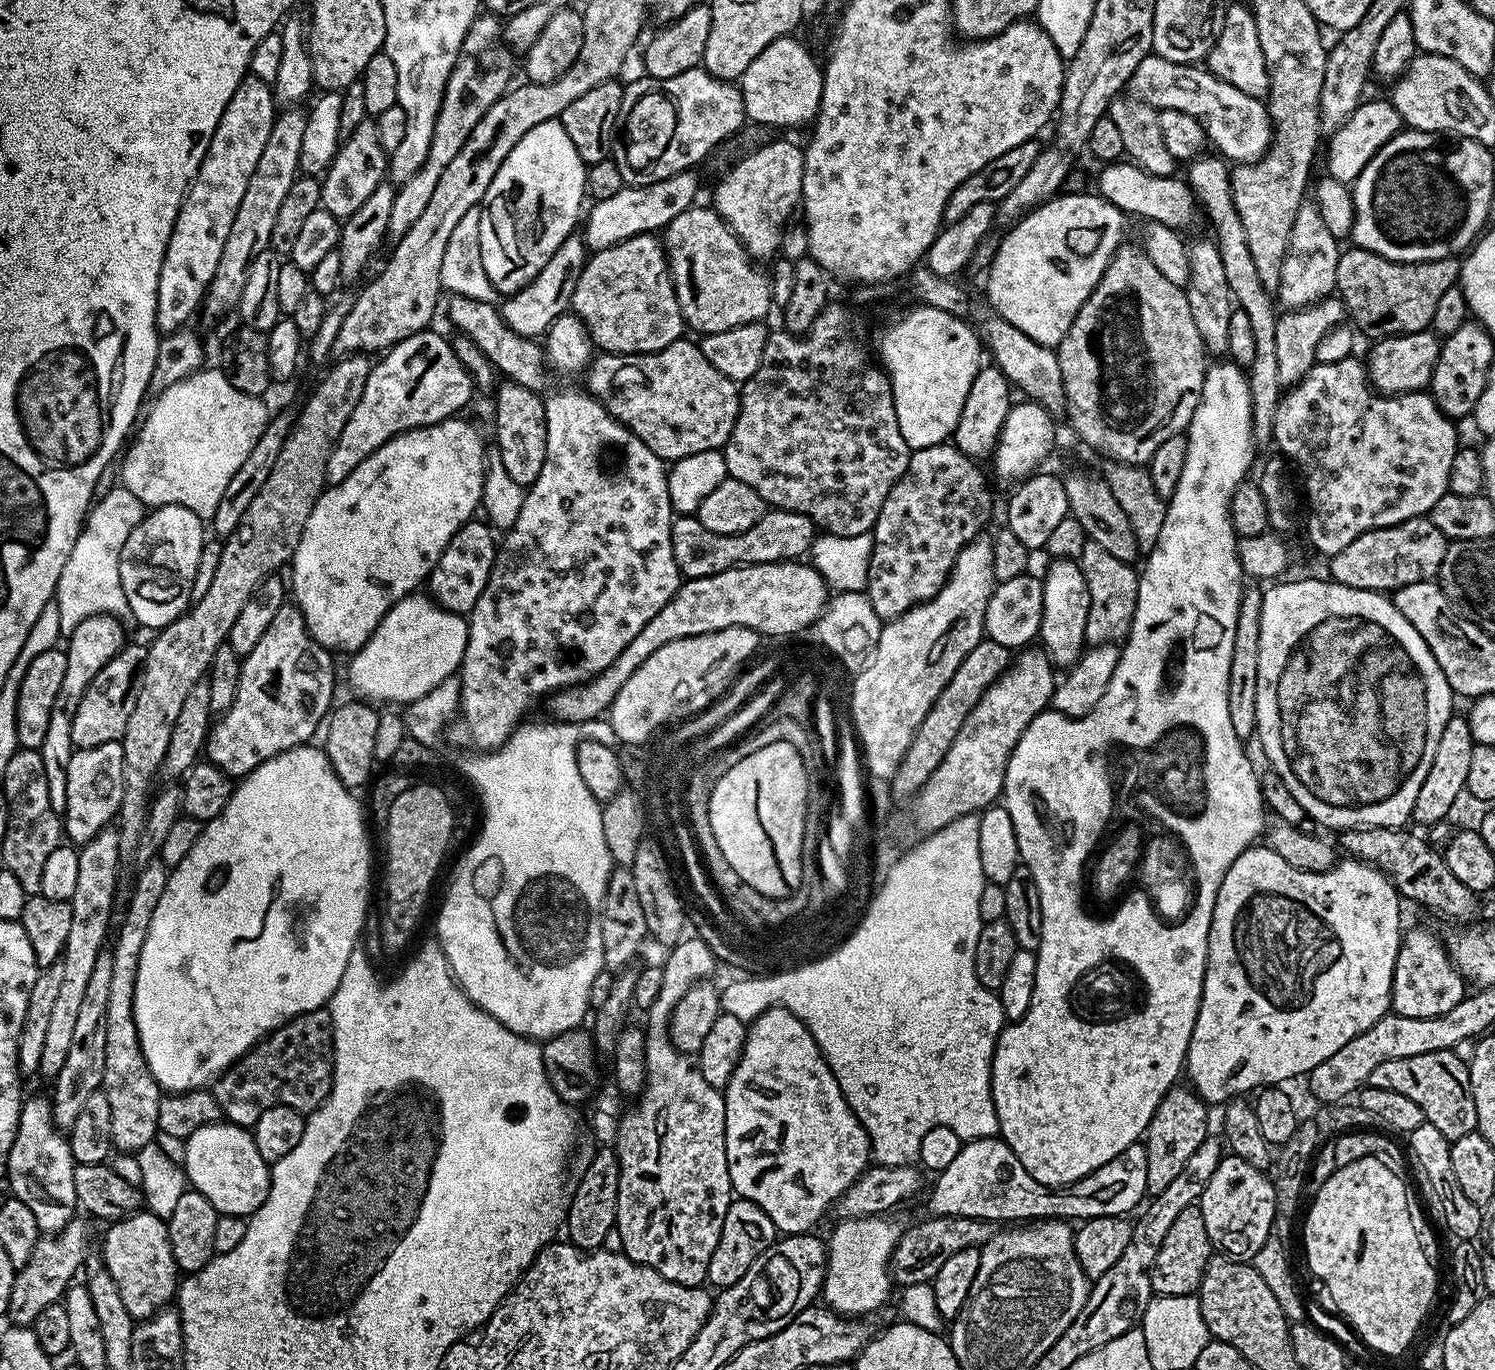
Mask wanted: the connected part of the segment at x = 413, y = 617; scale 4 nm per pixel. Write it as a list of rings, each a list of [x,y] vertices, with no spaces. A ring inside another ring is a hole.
[[[412,593],[400,599],[383,616],[382,622],[372,632],[367,643],[351,655],[348,680],[355,691],[353,693],[370,702],[384,700],[402,702],[401,704],[412,703],[459,671],[468,645],[468,636],[468,620],[461,613],[447,611],[425,593]]]

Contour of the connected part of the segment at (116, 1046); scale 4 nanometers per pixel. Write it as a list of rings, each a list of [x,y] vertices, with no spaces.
[[[157,858],[149,860],[139,871],[132,884],[132,893],[128,896],[128,909],[121,920],[119,917],[114,932],[116,945],[111,945],[110,948],[114,958],[114,971],[110,981],[110,995],[106,998],[106,1070],[102,1085],[110,1102],[113,1149],[117,1153],[129,1154],[155,1141],[160,1130],[158,1106],[162,1095],[160,1083],[154,1074],[150,1074],[138,1042],[138,1026],[134,1022],[134,986],[138,978],[138,958],[142,958],[142,946],[146,942],[146,934],[150,934],[150,922],[162,898],[162,890],[166,890],[169,869]]]

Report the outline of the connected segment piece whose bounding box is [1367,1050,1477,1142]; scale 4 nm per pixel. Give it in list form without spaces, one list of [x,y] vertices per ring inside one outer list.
[[[1455,1051],[1414,1054],[1414,1058],[1393,1058],[1390,1062],[1382,1062],[1374,1074],[1370,1074],[1367,1087],[1398,1090],[1398,1094],[1406,1094],[1406,1098],[1411,1098],[1422,1110],[1425,1121],[1438,1126],[1450,1142],[1477,1131],[1476,1103],[1468,1066],[1456,1056]]]

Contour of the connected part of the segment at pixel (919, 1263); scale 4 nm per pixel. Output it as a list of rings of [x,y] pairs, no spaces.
[[[932,1216],[921,1224],[908,1224],[900,1235],[898,1246],[892,1255],[890,1271],[897,1285],[927,1284],[936,1277],[946,1258],[958,1254],[958,1250],[980,1248],[998,1231],[995,1220],[970,1218],[969,1216]]]

